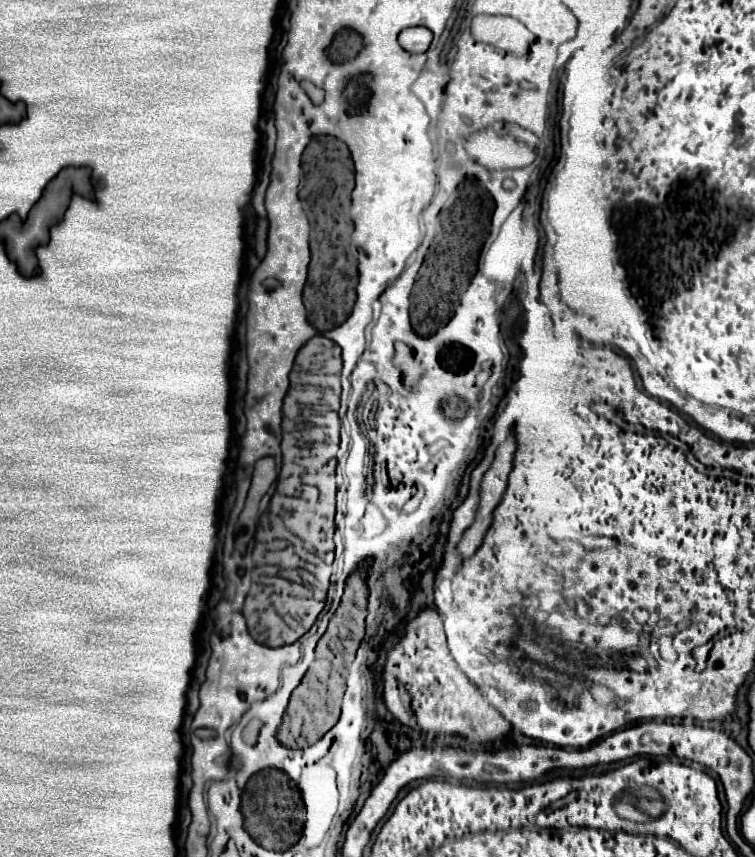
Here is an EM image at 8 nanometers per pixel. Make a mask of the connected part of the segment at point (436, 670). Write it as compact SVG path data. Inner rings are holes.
M424 610L418 618L410 620L406 626L404 638L388 654L388 662L386 662L386 670L384 670L384 700L386 700L388 710L402 724L408 724L412 728L420 726L422 732L460 734L474 744L492 742L510 732L510 722L506 722L504 716L496 708L492 708L492 704L488 704L488 700L480 694L476 684L472 680L468 680L468 676L460 670L460 666L452 658L452 654L448 650L444 628L442 628L442 620L434 610Z

